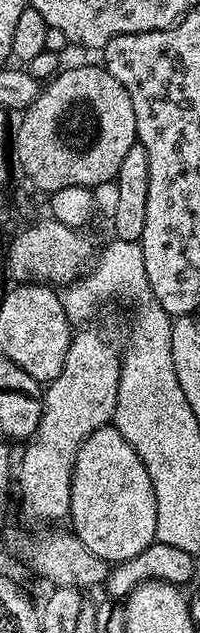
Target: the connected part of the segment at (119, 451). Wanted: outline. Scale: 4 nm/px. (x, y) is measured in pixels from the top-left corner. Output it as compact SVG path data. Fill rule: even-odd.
M106 426L95 430L83 442L79 454L75 458L73 477L71 478L71 506L69 507L68 523L71 525L73 535L99 558L110 562L118 562L135 558L143 554L147 546L154 544L157 538L157 503L155 490L151 486L151 478L135 450L119 434L119 430Z

